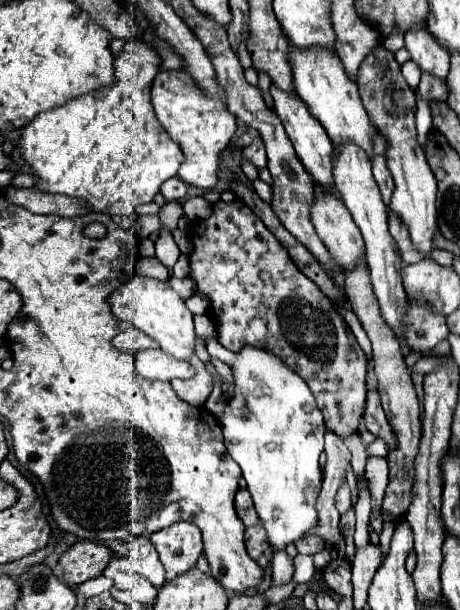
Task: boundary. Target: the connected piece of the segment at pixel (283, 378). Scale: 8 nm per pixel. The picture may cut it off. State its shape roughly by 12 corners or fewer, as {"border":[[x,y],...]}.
{"border":[[254,346],[220,418],[272,552],[318,526],[326,432],[306,382]]}

